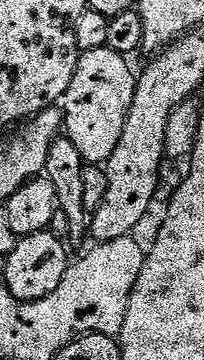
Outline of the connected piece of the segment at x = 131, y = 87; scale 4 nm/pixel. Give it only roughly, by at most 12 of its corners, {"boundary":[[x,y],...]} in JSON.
{"boundary":[[109,46],[83,51],[62,99],[85,163],[107,163],[137,80]]}

